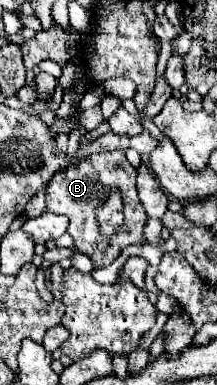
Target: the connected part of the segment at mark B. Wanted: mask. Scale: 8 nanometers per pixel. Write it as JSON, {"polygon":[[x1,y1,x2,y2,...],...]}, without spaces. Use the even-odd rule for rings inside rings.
{"polygon":[[96,152,94,156,88,156,82,160,82,164,74,168,64,168,56,172,46,188,46,208,54,214,64,214,68,216,68,234,74,238,76,250,84,252,91,260,94,260,97,268,109,266,119,256,122,250,130,244,140,244,144,234,142,228,148,220,142,202,138,200,136,192,136,168,126,160,124,152],[110,188,118,188,122,192,124,200,124,216,126,222,123,223,117,234,110,238,102,236,98,232,98,222,94,220,94,208,98,206,98,200,110,192]]}

